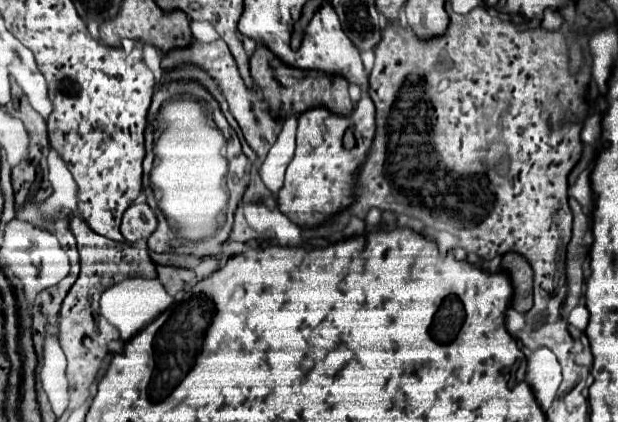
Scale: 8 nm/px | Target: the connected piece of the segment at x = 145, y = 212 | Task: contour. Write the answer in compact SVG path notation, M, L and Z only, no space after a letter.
M132 203L122 217L120 231L126 241L148 239L148 235L156 229L156 215L146 203Z

